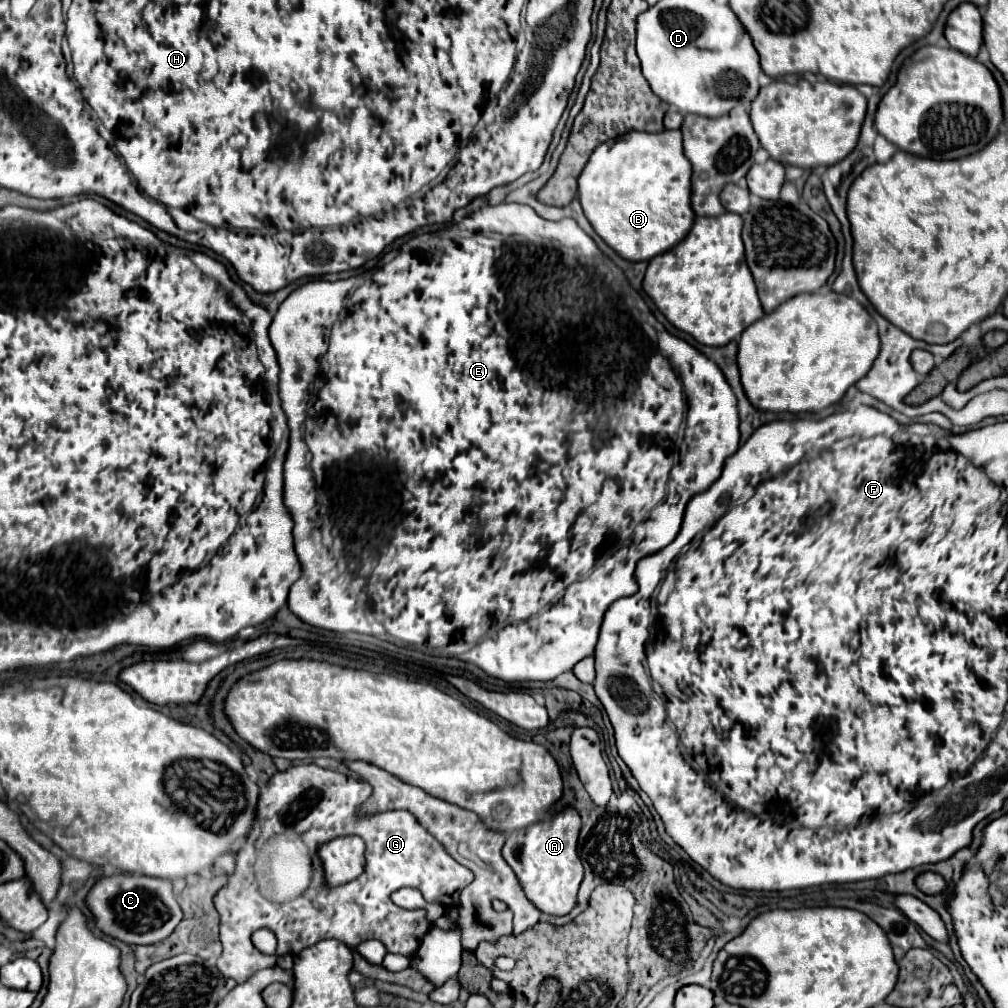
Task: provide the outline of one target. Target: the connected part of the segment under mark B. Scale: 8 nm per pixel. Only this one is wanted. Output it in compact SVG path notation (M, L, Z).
M681 129L661 133L631 131L617 139L605 141L593 151L591 159L581 171L577 193L585 217L593 225L595 233L623 259L649 261L659 253L667 253L685 239L695 219L691 209L691 163L683 153Z

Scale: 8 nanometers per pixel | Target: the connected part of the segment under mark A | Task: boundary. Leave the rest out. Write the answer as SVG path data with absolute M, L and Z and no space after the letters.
M573 809L539 821L519 835L511 833L503 847L503 859L515 871L525 897L549 917L567 915L577 903L577 891L583 879L583 865L577 855L577 837L579 837L581 819Z

